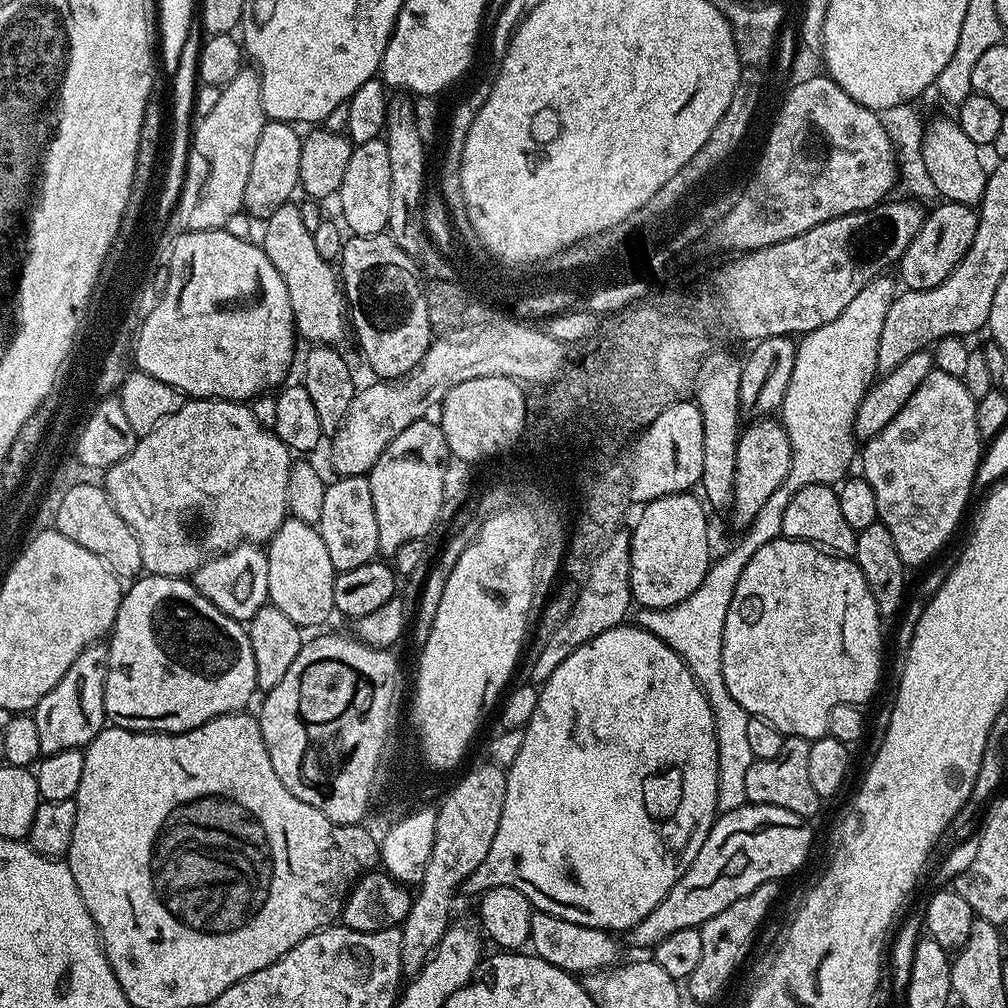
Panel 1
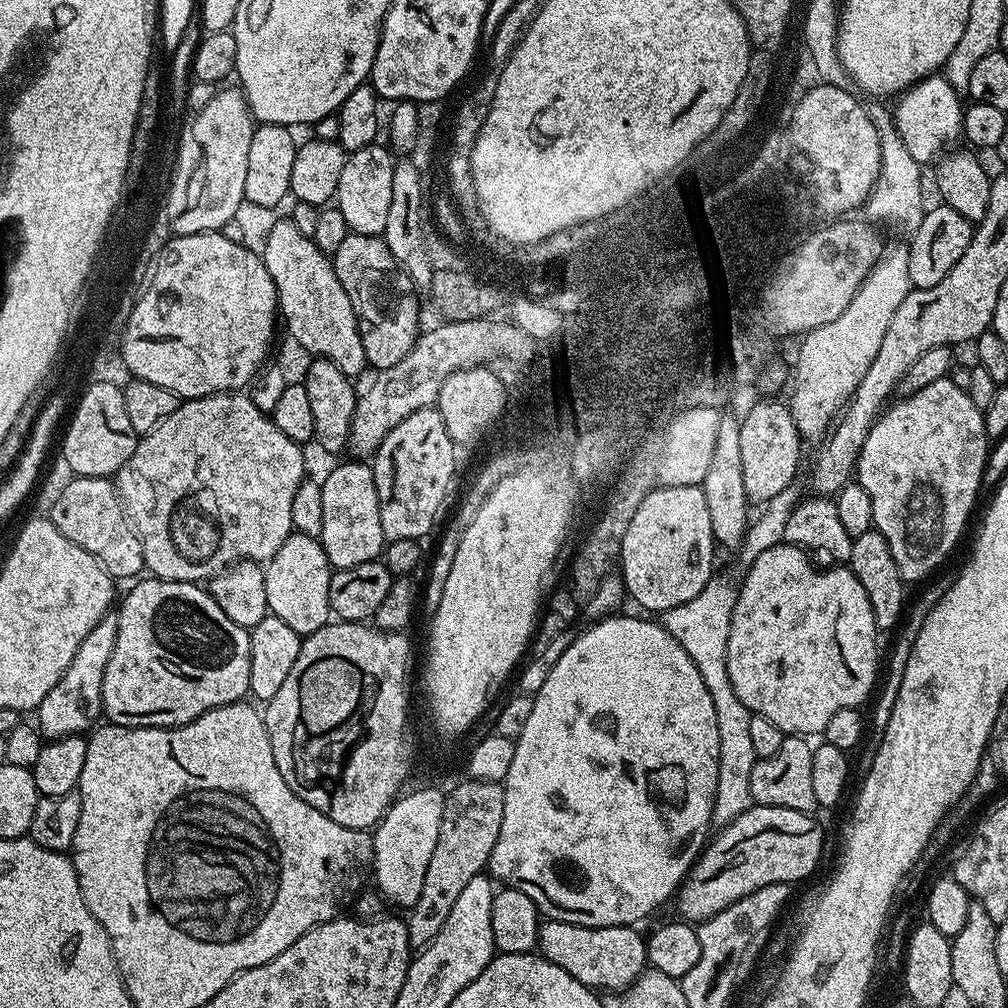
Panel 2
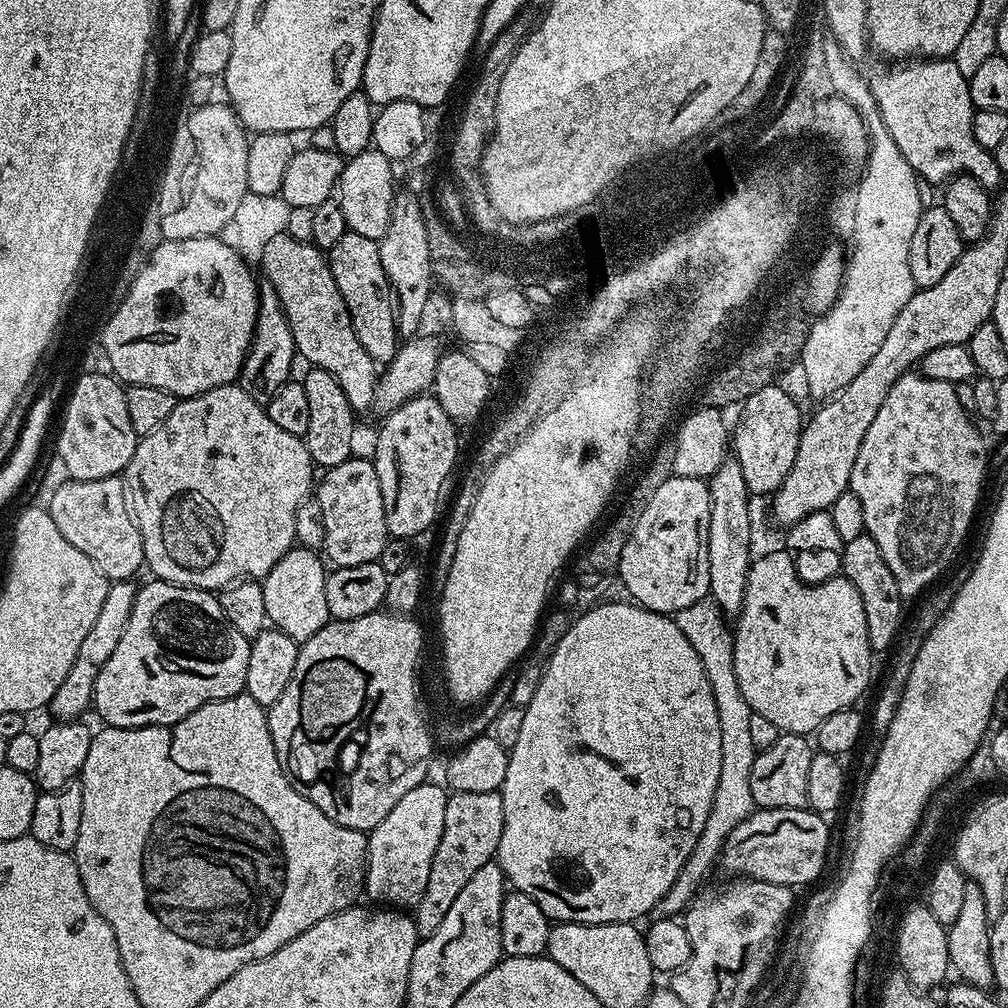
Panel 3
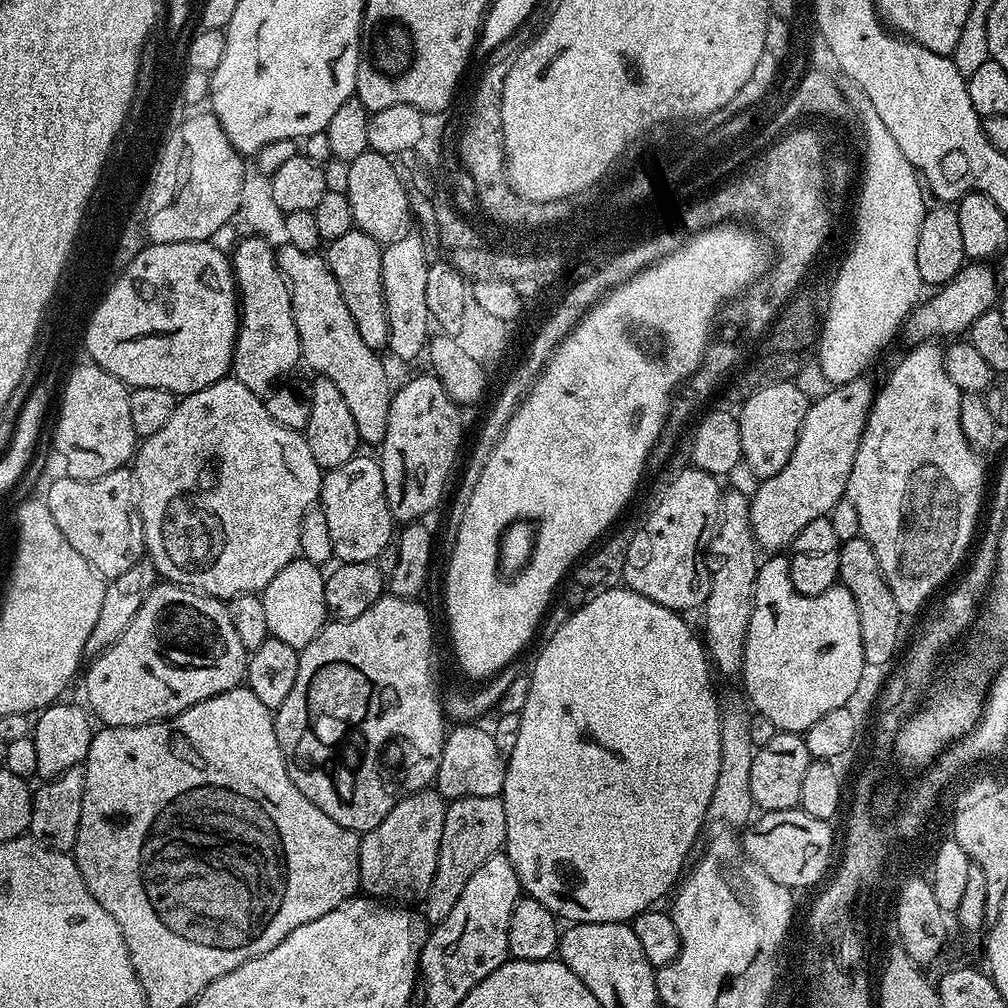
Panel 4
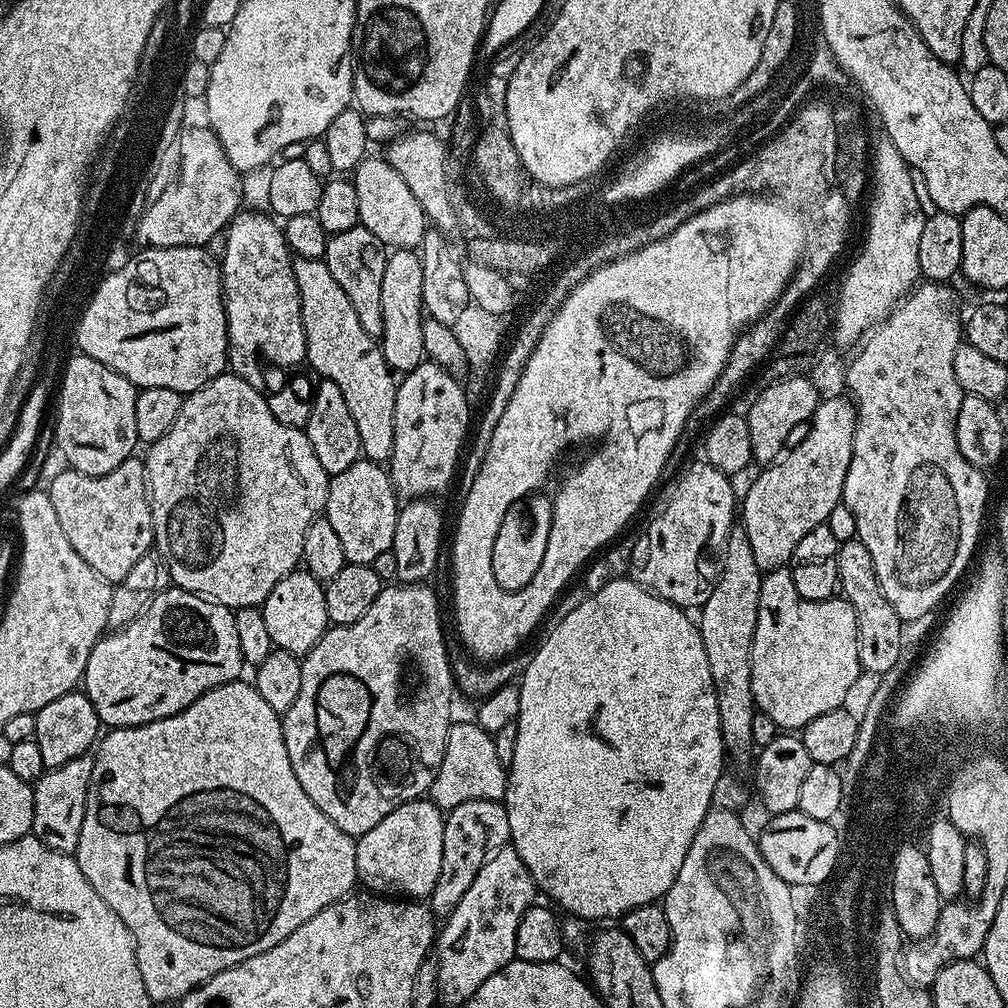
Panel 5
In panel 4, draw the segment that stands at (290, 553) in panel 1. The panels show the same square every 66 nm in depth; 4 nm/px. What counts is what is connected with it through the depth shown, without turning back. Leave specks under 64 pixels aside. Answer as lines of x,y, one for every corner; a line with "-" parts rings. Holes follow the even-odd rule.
291,560
264,588
260,601
266,610
268,635
276,636
278,642
293,644
297,650
314,642
317,631
329,619
326,598
324,597
325,573
309,560

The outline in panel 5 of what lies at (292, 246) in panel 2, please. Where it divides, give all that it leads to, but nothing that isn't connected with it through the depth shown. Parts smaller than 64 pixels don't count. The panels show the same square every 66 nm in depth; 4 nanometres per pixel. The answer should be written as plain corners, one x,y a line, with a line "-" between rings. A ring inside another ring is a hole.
298,256
292,265
302,302
307,367
312,367
317,377
336,383
338,390
342,390
342,398
346,398
346,406
350,406
350,418
354,418
354,426
358,426
361,453
367,459
387,462
394,450
394,402
398,384
377,337
362,330
350,298
346,298
342,286
334,282
334,274
330,274
323,260

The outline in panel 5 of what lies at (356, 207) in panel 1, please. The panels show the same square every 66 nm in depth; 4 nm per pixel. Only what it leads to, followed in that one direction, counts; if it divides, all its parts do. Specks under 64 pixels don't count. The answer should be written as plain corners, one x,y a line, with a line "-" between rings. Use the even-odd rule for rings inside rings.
375,154
369,155
354,169
351,177
358,194
359,227
370,230
370,234
374,234
374,238
381,240
389,249
419,249
423,234
430,226
429,221
402,174
388,164
387,159
379,158

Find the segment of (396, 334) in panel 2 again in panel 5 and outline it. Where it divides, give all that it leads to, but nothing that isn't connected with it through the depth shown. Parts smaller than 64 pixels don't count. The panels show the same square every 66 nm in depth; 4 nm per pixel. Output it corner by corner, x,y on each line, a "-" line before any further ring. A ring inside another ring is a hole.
359,226
331,233
324,251
324,264
330,274
334,274
334,282
342,286
346,298
350,298
350,306
354,306
354,314
358,314
362,330
377,338
382,334
382,274
386,274
388,253
381,240

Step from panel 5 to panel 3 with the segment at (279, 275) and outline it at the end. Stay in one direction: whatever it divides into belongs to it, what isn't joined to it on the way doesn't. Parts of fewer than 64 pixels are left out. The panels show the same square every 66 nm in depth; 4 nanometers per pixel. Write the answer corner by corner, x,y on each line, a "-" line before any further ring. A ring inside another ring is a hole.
271,286
265,287
260,294
260,313
256,319
256,333
252,335
252,344
248,347
248,353
240,371
239,386
242,390
246,390
246,394
250,394
250,398
254,398
254,402
267,406
270,398
274,398
274,394
278,394
278,390
282,390
282,386
287,384
293,375
292,363
295,360
298,360
298,353
294,334
290,334
290,322
286,318
279,298
276,297
275,289

